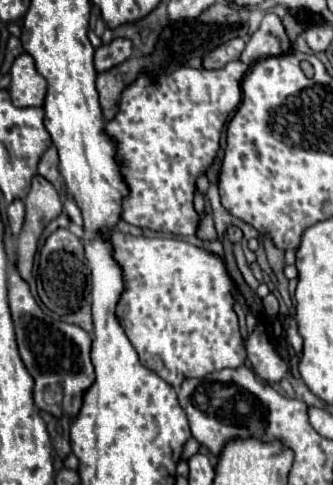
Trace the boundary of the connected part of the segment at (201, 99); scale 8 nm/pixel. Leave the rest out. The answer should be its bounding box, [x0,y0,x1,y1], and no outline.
[105,60,249,236]

